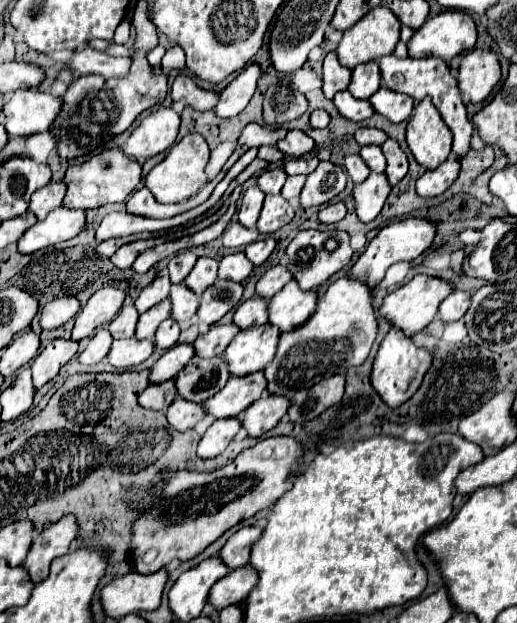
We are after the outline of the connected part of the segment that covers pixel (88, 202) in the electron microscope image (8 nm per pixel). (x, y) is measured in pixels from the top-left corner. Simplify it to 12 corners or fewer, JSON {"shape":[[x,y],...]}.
{"shape":[[102,147],[68,167],[64,207],[122,203],[142,163]]}

